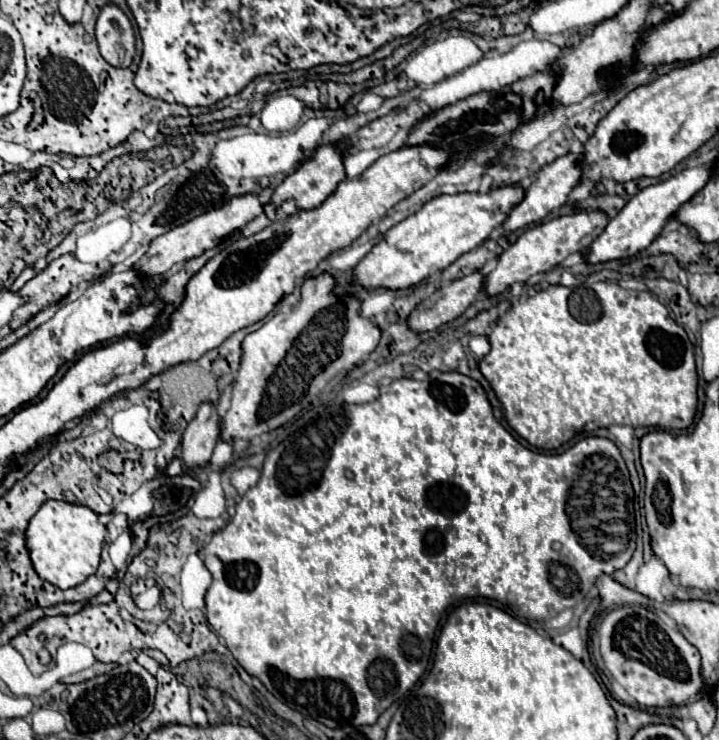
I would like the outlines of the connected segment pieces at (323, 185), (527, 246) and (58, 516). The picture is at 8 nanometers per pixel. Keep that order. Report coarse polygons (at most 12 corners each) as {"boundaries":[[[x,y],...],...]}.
{"boundaries":[[[321,145],[275,189],[265,213],[319,207],[345,179],[345,151]],[[585,209],[527,229],[485,277],[489,295],[585,251],[607,213]],[[45,501],[25,545],[59,589],[97,571],[107,529],[89,507]]]}

